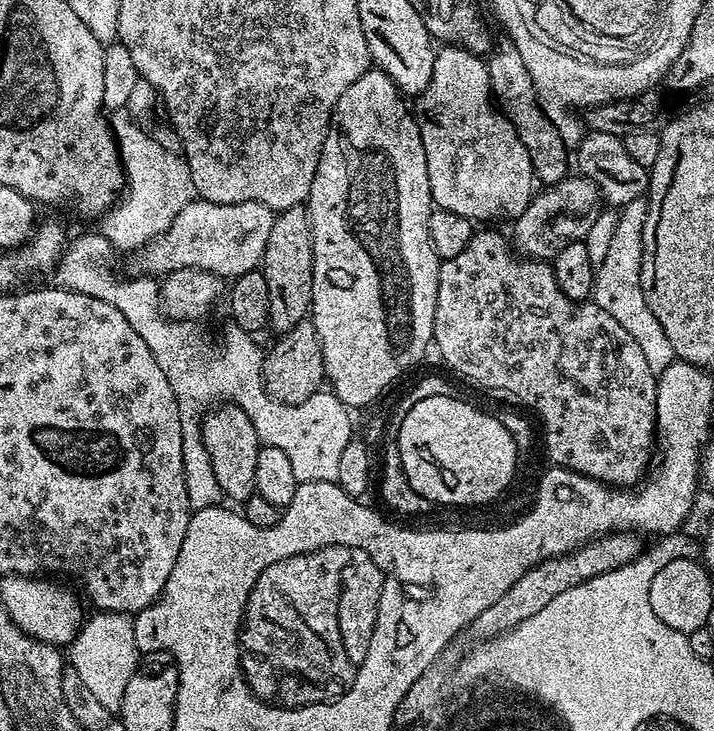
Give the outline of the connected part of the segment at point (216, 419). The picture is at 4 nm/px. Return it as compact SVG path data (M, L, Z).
M231 402L221 403L221 408L216 408L208 417L203 417L200 425L200 437L206 446L206 454L210 458L210 466L212 473L216 479L216 487L221 493L224 492L232 500L243 502L249 496L255 493L254 486L254 470L258 463L258 454L262 447L260 439L258 438L258 430L254 430L254 422L251 415L244 412L240 407Z

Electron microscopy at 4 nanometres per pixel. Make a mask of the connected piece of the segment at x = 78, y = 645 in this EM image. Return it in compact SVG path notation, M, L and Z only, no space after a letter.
M93 611L81 623L76 637L66 648L67 663L75 669L77 679L110 714L119 713L122 694L126 694L126 682L130 682L142 656L142 650L134 642L132 622L133 617L127 612Z

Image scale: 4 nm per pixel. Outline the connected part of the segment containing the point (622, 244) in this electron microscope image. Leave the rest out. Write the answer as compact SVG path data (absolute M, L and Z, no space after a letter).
M644 196L634 199L633 202L628 202L619 211L620 218L609 242L607 241L605 245L606 258L600 265L597 265L592 300L600 309L617 319L629 331L630 336L641 347L651 372L659 376L664 372L666 366L675 361L675 356L673 347L670 346L670 340L666 337L666 332L659 325L658 318L655 318L654 314L650 312L645 295L642 294L641 264L642 250L644 249L642 236L647 213L648 199Z

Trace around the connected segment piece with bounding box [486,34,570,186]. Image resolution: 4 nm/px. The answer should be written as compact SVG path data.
M504 34L493 43L492 51L486 57L488 77L492 87L492 98L496 101L504 117L512 123L518 138L522 138L522 146L526 146L526 154L530 154L532 171L541 185L549 186L558 183L569 175L570 148L564 143L562 134L556 129L556 122L540 105L536 84L532 81L530 70L526 70L526 62L522 62L522 54L518 54L518 46L508 35Z

